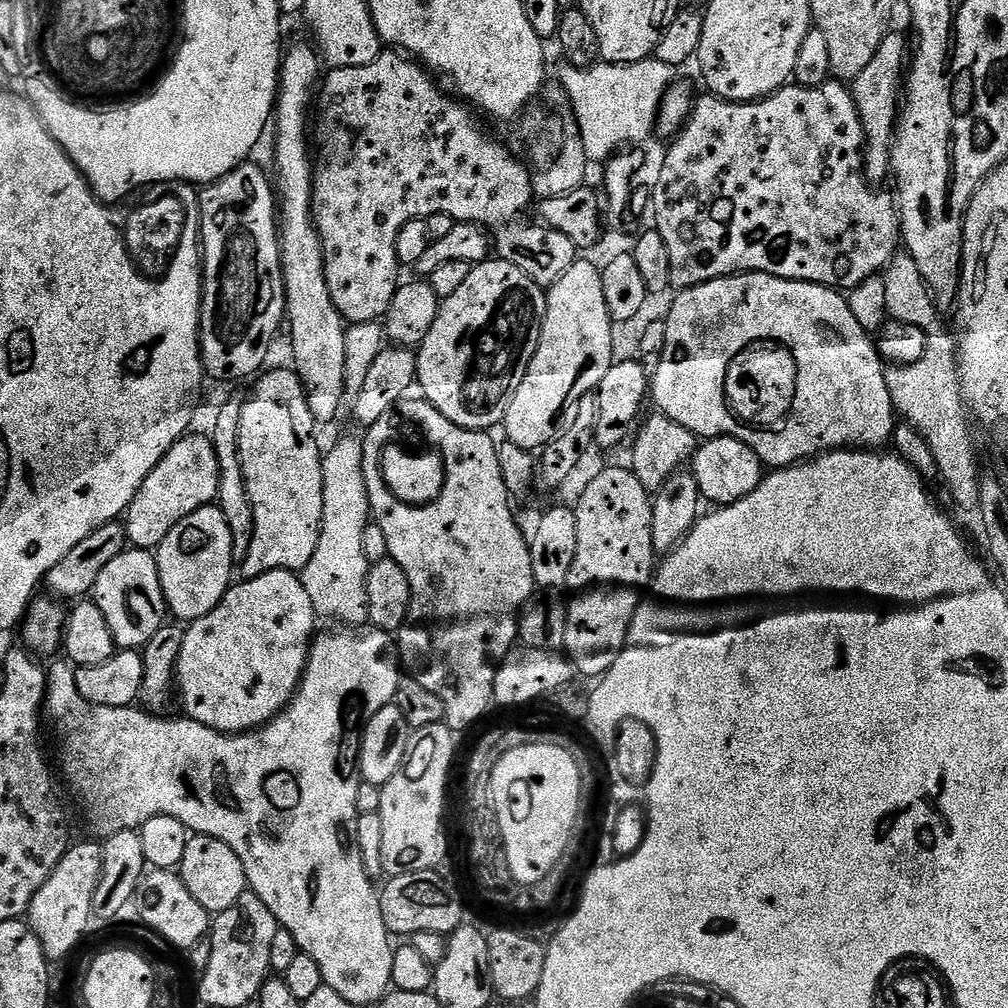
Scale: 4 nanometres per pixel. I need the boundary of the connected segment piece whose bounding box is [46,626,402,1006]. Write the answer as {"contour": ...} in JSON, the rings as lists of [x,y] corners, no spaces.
{"contour":[[[336,626],[333,632],[321,631],[312,641],[312,648],[308,652],[308,664],[304,667],[304,676],[292,695],[292,700],[268,724],[251,732],[225,734],[214,730],[210,726],[202,726],[198,722],[181,718],[181,720],[159,720],[159,715],[149,714],[139,707],[111,708],[98,706],[86,702],[82,694],[78,694],[76,668],[67,659],[60,658],[53,668],[47,669],[48,695],[46,697],[46,716],[52,719],[56,732],[60,735],[60,764],[64,767],[64,776],[70,787],[76,791],[80,804],[84,807],[84,816],[92,827],[96,838],[107,838],[123,828],[139,830],[143,824],[150,822],[155,816],[169,816],[178,818],[178,822],[187,824],[189,833],[201,836],[213,836],[230,846],[238,858],[242,858],[242,866],[246,870],[248,887],[274,914],[277,925],[285,928],[292,935],[294,942],[302,952],[305,952],[314,962],[318,962],[318,970],[322,970],[322,978],[330,990],[338,990],[346,1002],[353,1006],[368,1004],[376,1005],[388,995],[392,988],[392,953],[393,941],[387,926],[382,922],[380,909],[380,894],[373,877],[368,875],[366,866],[362,862],[360,847],[356,841],[356,817],[358,815],[358,786],[361,784],[358,771],[358,757],[360,754],[360,738],[364,734],[364,727],[388,704],[393,703],[398,690],[398,682],[402,679],[402,668],[398,663],[397,653],[394,651],[394,640],[387,632],[380,632],[371,626]]]}

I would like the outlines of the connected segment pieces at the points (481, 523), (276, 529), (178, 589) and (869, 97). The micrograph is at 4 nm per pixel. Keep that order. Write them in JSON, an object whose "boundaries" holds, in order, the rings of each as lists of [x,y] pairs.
{"boundaries":[[[[411,400],[403,405],[405,414],[424,416],[424,432],[436,443],[433,444],[435,451],[440,452],[444,459],[444,485],[439,498],[417,506],[398,502],[394,494],[385,492],[376,464],[378,446],[389,437],[387,428],[390,424],[387,419],[374,422],[374,426],[363,433],[362,470],[366,478],[371,519],[386,538],[388,556],[398,562],[398,566],[406,570],[406,578],[410,578],[412,601],[406,622],[398,633],[399,659],[410,675],[426,686],[426,690],[442,698],[448,727],[459,730],[482,719],[484,711],[493,707],[496,669],[517,643],[520,611],[537,591],[536,579],[534,566],[530,562],[529,537],[520,529],[512,513],[513,501],[498,462],[497,441],[492,441],[487,431],[463,428],[450,422],[450,418],[442,415],[428,400]]],[[[288,367],[267,372],[255,381],[252,397],[243,401],[240,410],[240,469],[254,510],[250,550],[238,568],[245,580],[270,570],[303,572],[314,558],[322,526],[324,458],[316,441],[318,422],[295,370]]],[[[215,503],[182,518],[182,522],[162,538],[154,555],[167,611],[184,620],[180,622],[191,622],[210,614],[233,583],[232,531],[226,526],[226,514],[222,514]]],[[[895,30],[885,35],[882,46],[878,46],[878,54],[870,58],[866,70],[851,81],[850,91],[860,121],[864,127],[867,147],[870,155],[866,160],[866,175],[869,181],[877,182],[890,172],[890,149],[897,134],[898,113],[902,108],[902,81],[906,76],[906,65],[910,60],[910,44],[903,40]]]]}

